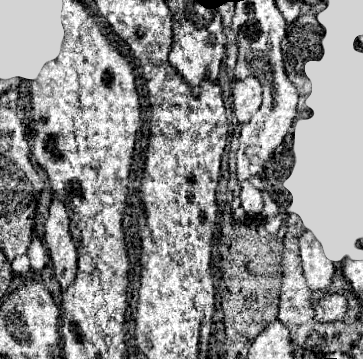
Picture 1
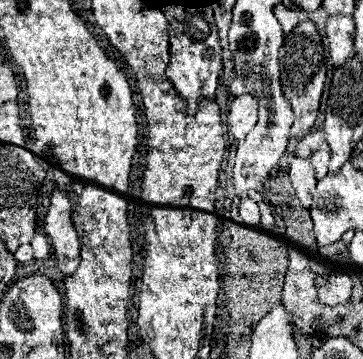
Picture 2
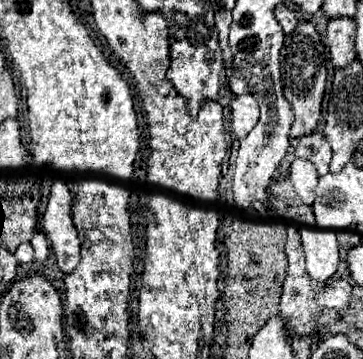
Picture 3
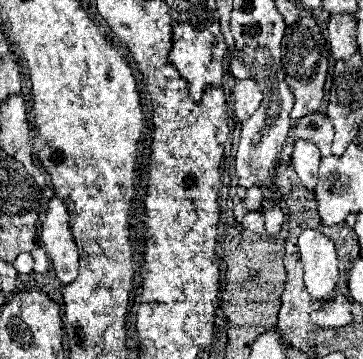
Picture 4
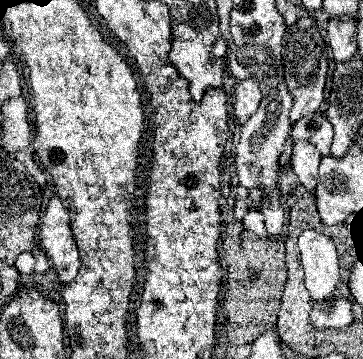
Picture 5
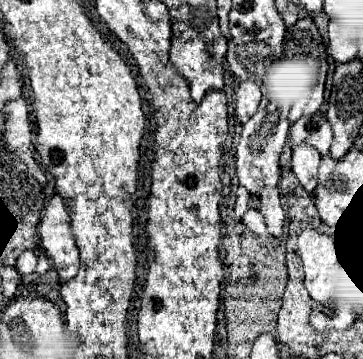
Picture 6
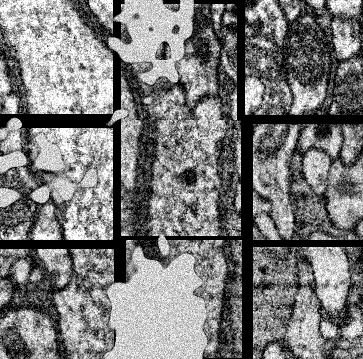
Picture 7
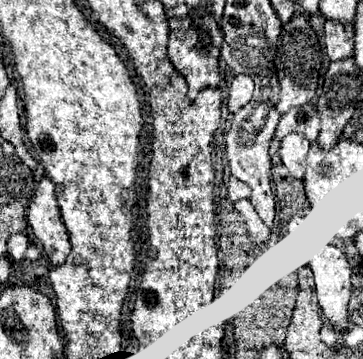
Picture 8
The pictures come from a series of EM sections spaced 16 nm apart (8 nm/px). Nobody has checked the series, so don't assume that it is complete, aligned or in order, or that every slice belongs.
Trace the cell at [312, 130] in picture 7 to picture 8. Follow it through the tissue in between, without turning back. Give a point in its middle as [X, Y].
[303, 120]

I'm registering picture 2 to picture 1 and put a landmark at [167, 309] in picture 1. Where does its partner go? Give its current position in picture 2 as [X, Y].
[170, 297]

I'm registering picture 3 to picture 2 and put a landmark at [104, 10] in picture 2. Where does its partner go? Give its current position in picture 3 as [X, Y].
[104, 14]

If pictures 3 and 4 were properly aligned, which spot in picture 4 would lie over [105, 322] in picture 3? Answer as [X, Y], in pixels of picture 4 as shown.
[103, 337]

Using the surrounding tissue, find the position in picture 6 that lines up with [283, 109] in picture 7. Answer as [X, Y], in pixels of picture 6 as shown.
[280, 114]

